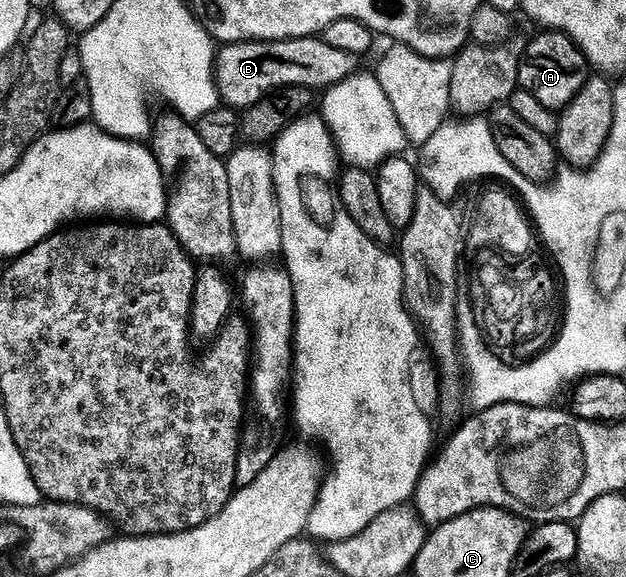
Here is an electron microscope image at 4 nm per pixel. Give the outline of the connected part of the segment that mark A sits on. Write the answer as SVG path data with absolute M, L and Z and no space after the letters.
M541 32L541 35L520 55L517 64L517 85L526 90L543 108L560 112L579 96L587 81L587 63L581 49L560 32Z

